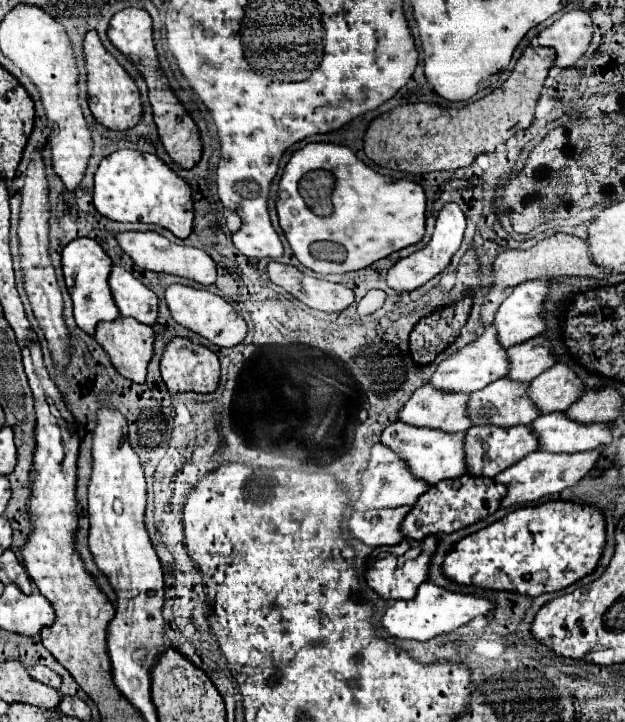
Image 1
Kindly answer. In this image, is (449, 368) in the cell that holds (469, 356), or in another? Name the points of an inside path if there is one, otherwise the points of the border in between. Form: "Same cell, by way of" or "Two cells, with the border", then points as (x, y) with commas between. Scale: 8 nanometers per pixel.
Same cell, by way of (459, 364)

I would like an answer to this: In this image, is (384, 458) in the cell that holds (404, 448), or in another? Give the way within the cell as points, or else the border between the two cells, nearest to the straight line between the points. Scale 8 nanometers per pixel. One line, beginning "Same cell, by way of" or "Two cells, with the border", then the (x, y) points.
Two cells, with the border (379, 442), (389, 447), (402, 461), (405, 461), (409, 472), (417, 480), (423, 481), (430, 486)

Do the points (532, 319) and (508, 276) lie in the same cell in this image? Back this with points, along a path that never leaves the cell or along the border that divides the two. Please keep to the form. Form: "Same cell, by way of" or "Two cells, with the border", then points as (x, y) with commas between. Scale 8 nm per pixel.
Two cells, with the border (492, 324), (497, 310), (505, 301), (505, 298), (514, 290), (514, 287), (526, 281), (549, 279)

